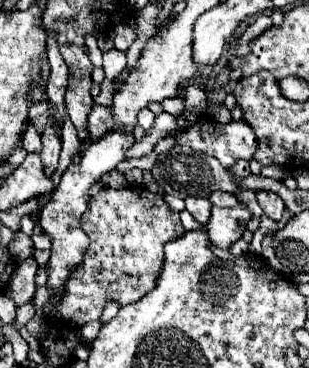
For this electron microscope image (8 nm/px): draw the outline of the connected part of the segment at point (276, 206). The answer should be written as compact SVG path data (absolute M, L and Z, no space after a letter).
M257 192L257 202L263 208L263 214L267 214L273 220L281 220L281 216L285 212L285 204L277 194L273 194L273 192Z

